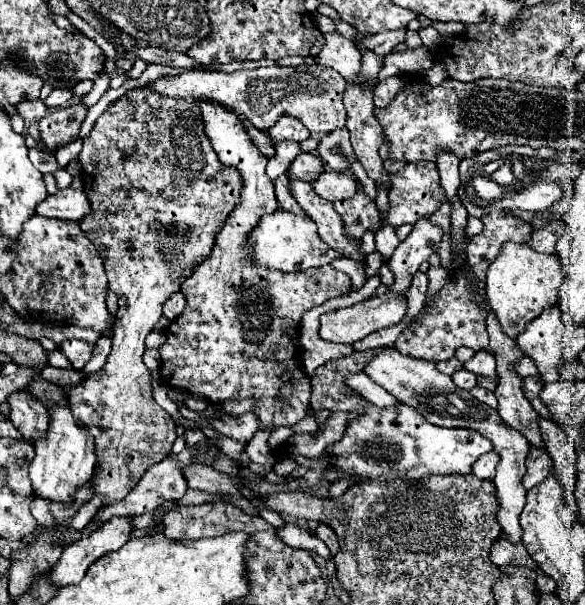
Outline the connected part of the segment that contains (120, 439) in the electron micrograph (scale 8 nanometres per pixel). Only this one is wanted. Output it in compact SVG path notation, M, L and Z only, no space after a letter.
M133 89L109 105L83 139L79 161L83 165L83 191L93 207L93 213L81 219L79 225L103 259L109 287L119 297L119 311L113 325L113 349L105 367L87 375L69 391L69 405L77 423L95 439L97 469L91 479L91 491L103 499L103 505L109 505L109 501L127 497L129 489L145 475L145 469L167 457L177 439L171 415L153 399L151 371L143 363L145 337L159 321L165 299L179 291L193 267L209 257L215 235L239 203L243 181L237 169L217 161L217 153L213 153L203 131L201 111L193 99L169 99L151 89Z

